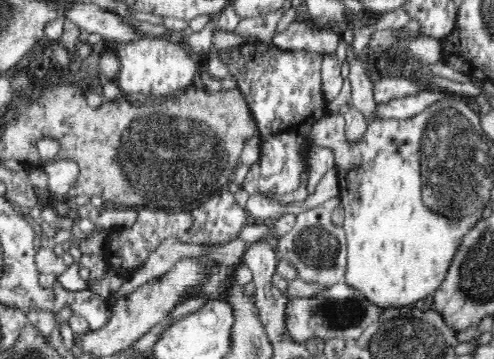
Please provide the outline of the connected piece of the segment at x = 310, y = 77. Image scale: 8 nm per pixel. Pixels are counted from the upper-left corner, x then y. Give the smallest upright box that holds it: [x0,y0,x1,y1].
[212,41,329,199]

